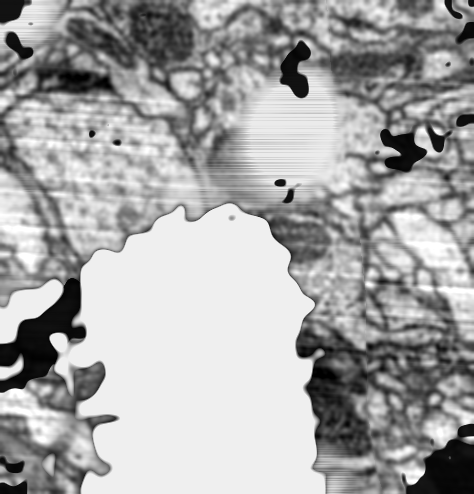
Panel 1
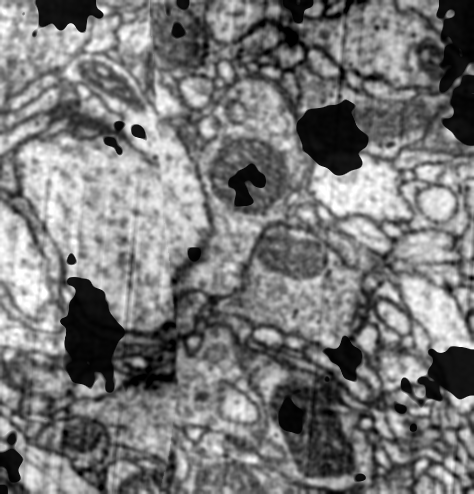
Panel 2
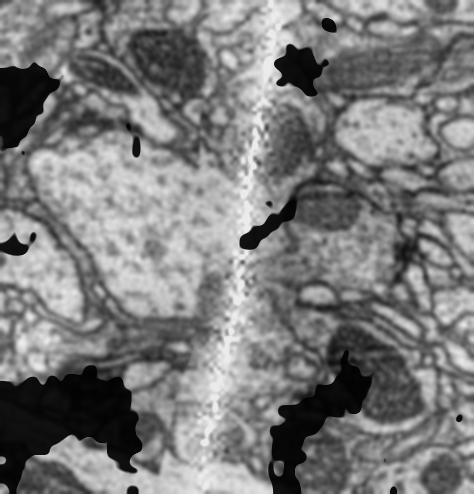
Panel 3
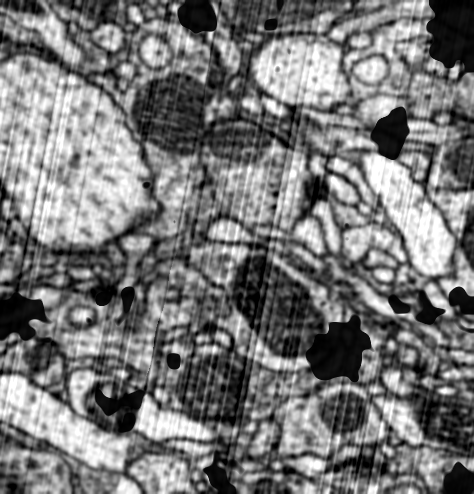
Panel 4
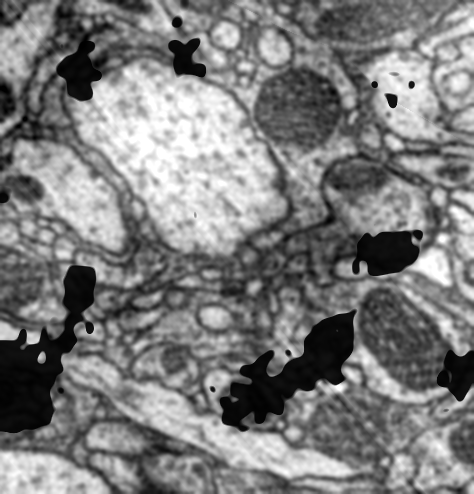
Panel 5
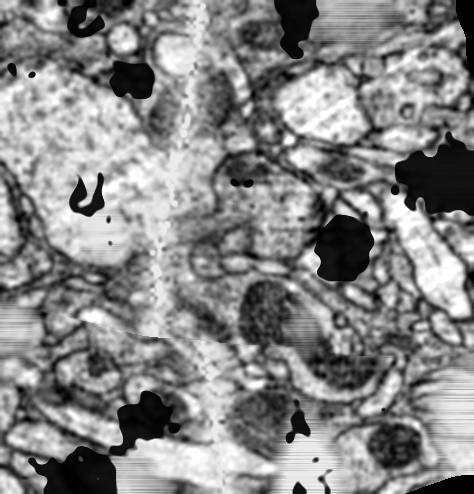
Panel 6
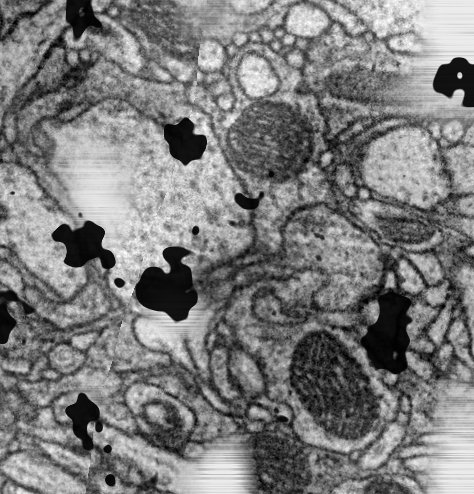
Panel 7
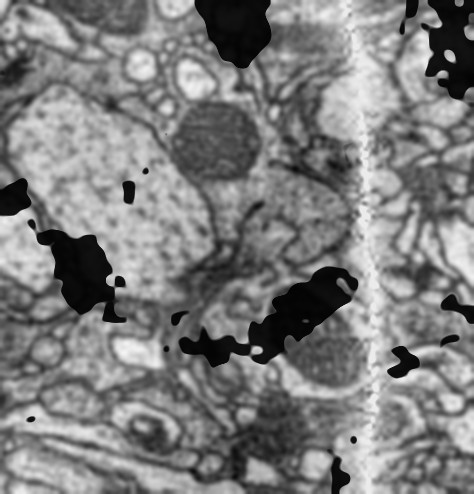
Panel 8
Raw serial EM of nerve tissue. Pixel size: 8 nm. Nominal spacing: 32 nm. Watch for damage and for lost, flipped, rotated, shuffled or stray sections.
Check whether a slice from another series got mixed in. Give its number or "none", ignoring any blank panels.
none

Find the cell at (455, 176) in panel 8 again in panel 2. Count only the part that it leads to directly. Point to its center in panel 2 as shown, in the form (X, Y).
(468, 298)

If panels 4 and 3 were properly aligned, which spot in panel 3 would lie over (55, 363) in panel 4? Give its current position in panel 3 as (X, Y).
(152, 438)

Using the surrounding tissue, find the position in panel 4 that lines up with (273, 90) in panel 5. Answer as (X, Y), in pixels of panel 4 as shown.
(151, 93)

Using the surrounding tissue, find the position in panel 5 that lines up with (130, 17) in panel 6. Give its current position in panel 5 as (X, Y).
(230, 12)

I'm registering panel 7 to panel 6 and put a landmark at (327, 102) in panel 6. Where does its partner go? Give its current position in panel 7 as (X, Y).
(404, 161)

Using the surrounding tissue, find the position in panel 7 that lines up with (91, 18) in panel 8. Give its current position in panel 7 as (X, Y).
(158, 38)

